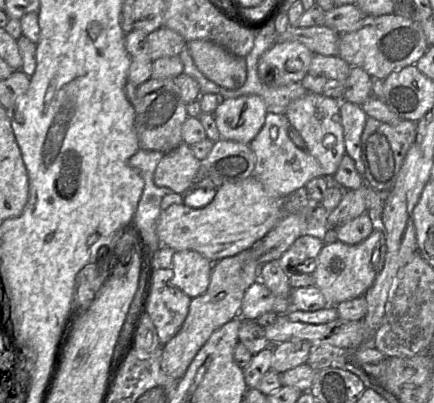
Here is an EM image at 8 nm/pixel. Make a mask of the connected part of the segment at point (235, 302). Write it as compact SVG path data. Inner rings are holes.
M251 250L213 263L207 291L191 300L188 315L181 329L162 347L160 366L166 375L181 380L210 336L226 323L239 318L243 297L249 287L259 280L260 268Z

